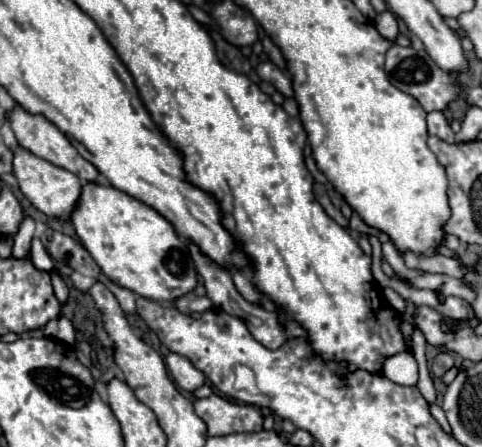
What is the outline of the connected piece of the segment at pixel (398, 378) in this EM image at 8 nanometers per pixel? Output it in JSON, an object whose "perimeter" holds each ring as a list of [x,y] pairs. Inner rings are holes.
{"perimeter":[[[397,353],[385,361],[383,375],[397,385],[415,385],[418,381],[418,364],[413,353]]]}

